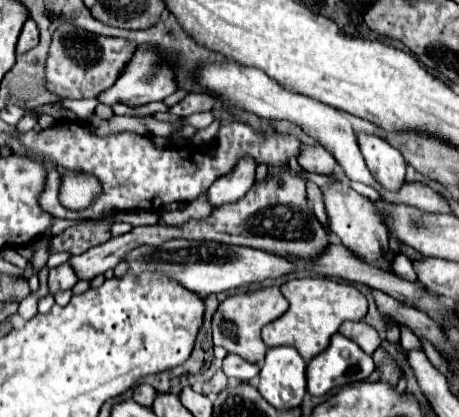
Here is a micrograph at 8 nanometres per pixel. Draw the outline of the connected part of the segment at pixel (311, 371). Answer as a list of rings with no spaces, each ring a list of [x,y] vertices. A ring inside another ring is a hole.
[[[335,333],[331,337],[331,343],[329,347],[319,353],[309,365],[307,365],[307,391],[315,397],[319,395],[325,395],[329,393],[331,389],[337,389],[337,387],[345,387],[345,385],[351,385],[351,383],[357,383],[357,381],[365,381],[369,379],[369,375],[375,371],[375,363],[373,359],[363,353],[357,343],[353,343],[351,339],[343,337],[341,333]]]

